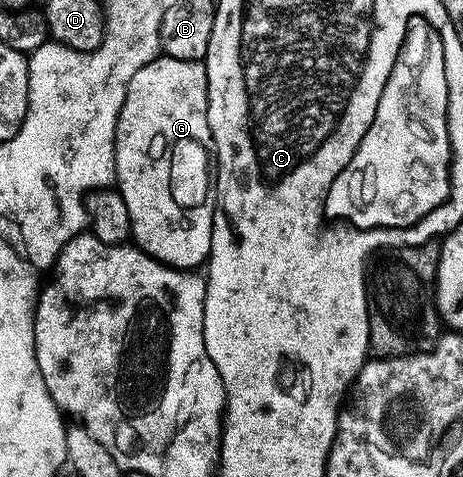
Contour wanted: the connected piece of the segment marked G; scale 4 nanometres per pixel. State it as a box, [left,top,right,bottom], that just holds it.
[115,56,217,270]

